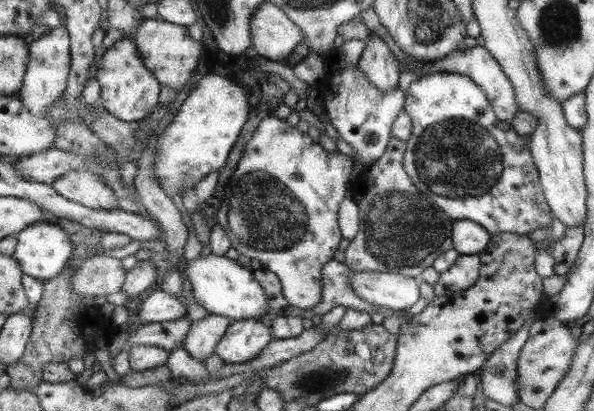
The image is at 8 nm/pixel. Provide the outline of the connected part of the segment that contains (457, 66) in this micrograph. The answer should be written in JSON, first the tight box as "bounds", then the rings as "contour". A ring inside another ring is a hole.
{"bounds":[401,45,521,123],"contour":[[[475,45],[463,51],[456,50],[456,52],[449,54],[449,57],[431,62],[431,64],[425,64],[421,69],[409,69],[406,65],[401,63],[401,72],[402,71],[412,72],[415,76],[420,76],[420,78],[425,78],[425,76],[431,76],[431,74],[437,74],[439,72],[463,74],[463,76],[468,76],[473,79],[482,89],[485,89],[485,92],[488,94],[489,102],[492,102],[493,110],[496,111],[497,116],[501,120],[513,123],[515,117],[517,117],[521,111],[512,80],[503,72],[503,68],[501,68],[499,62],[495,60],[493,54],[491,54],[489,49],[485,46]]]}

